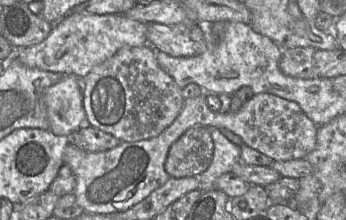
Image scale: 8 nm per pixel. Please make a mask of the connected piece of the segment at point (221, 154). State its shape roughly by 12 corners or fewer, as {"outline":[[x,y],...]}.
{"outline":[[210,127],[213,156],[199,175],[199,190],[216,180],[240,161],[240,147]]}

